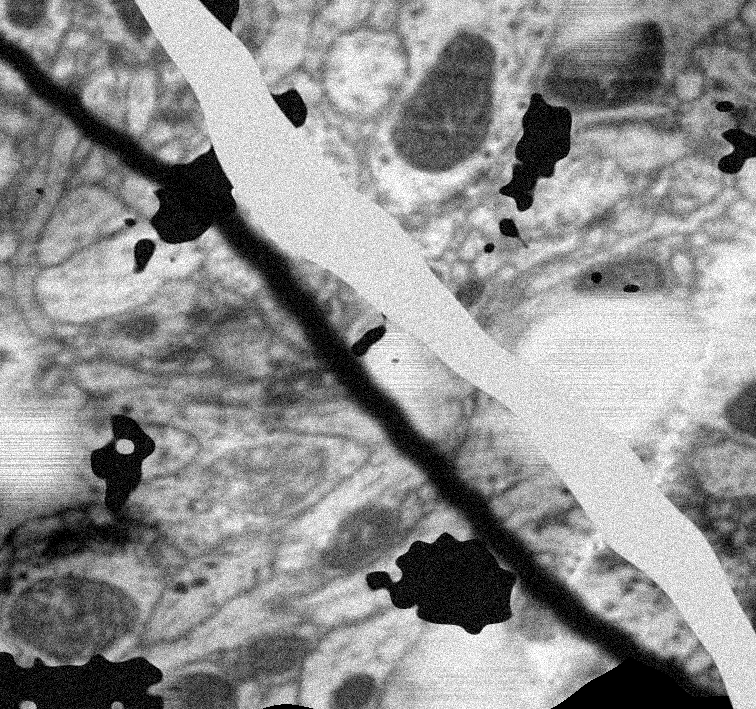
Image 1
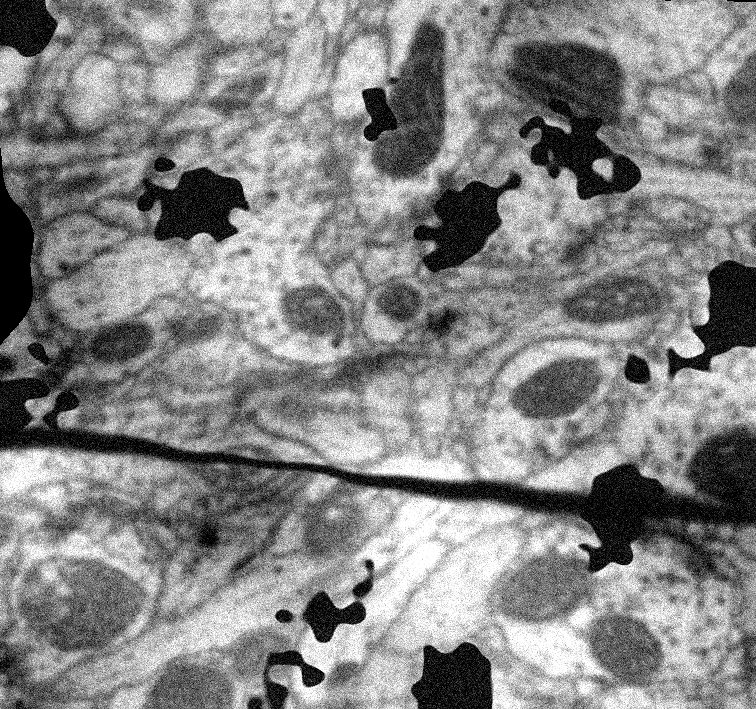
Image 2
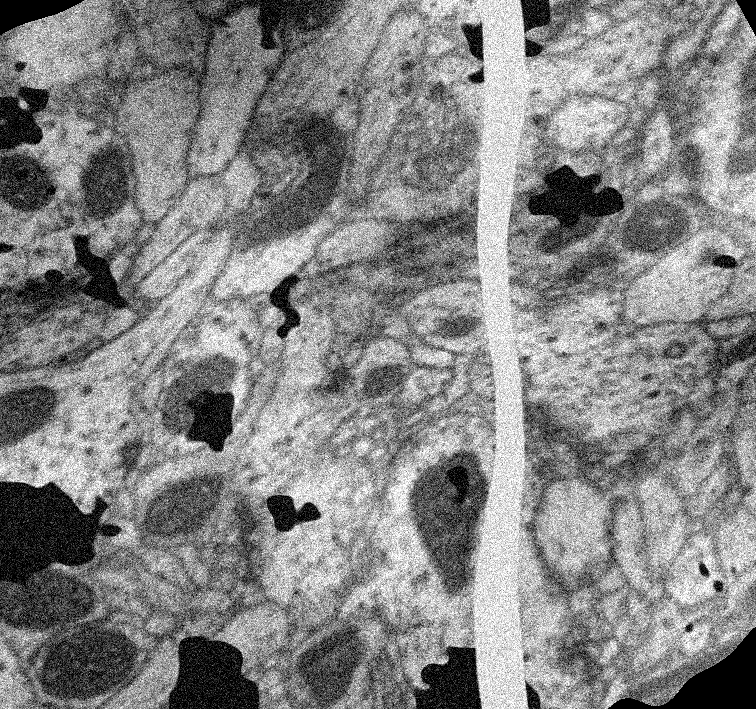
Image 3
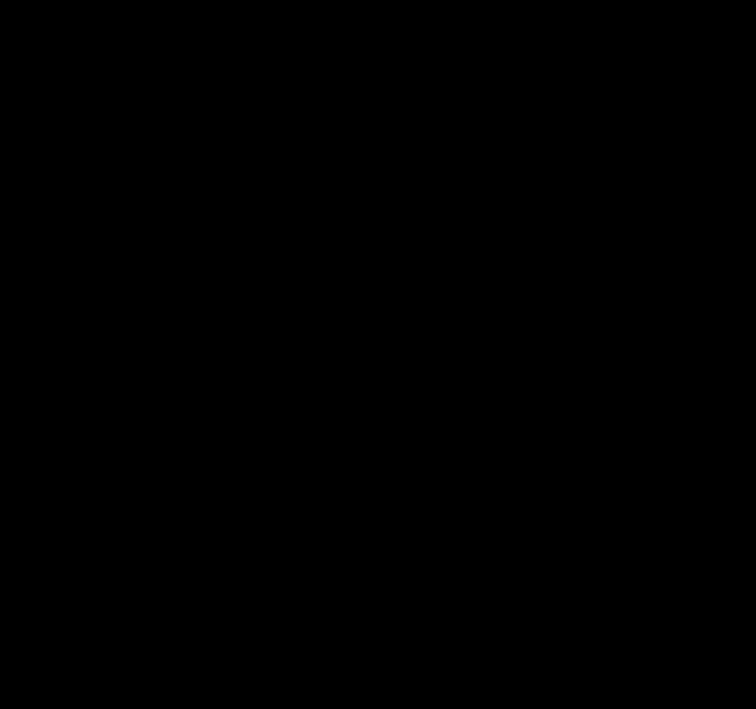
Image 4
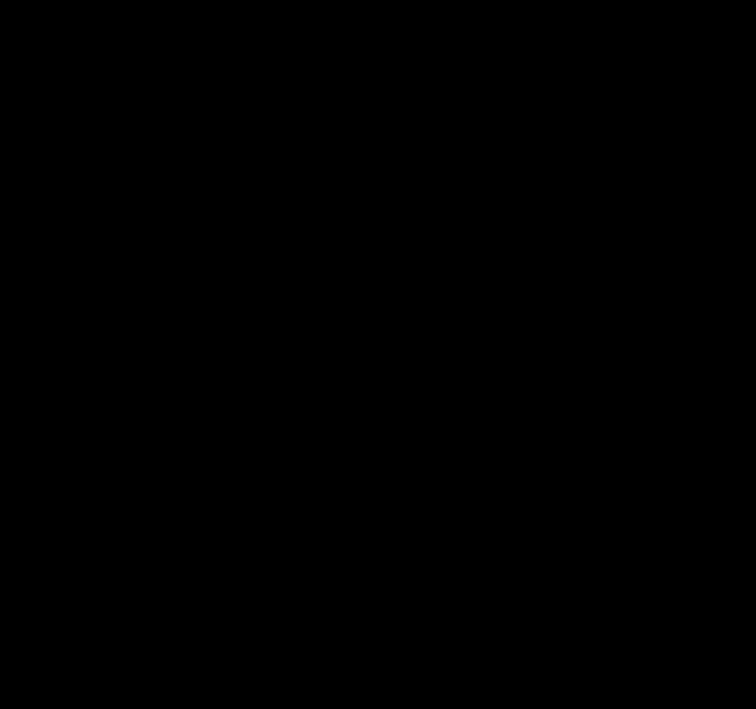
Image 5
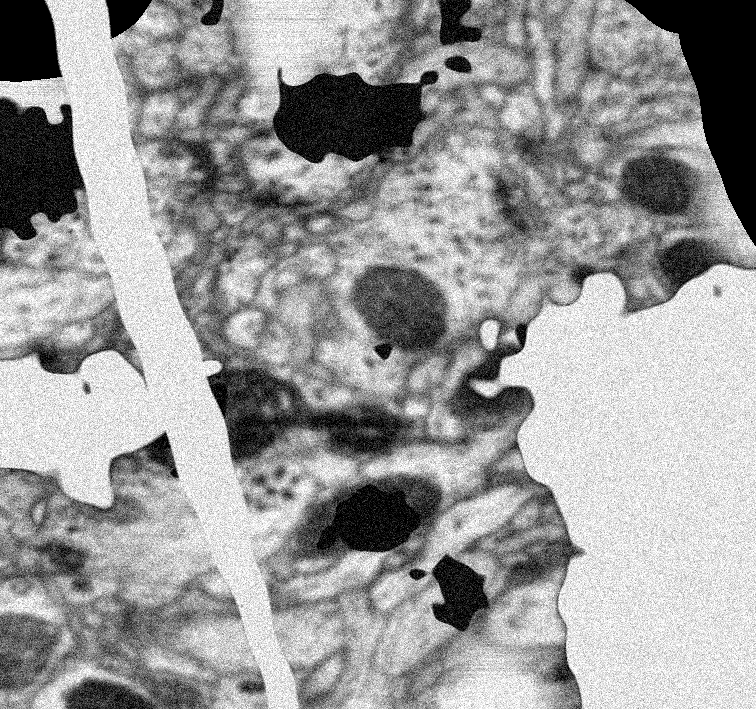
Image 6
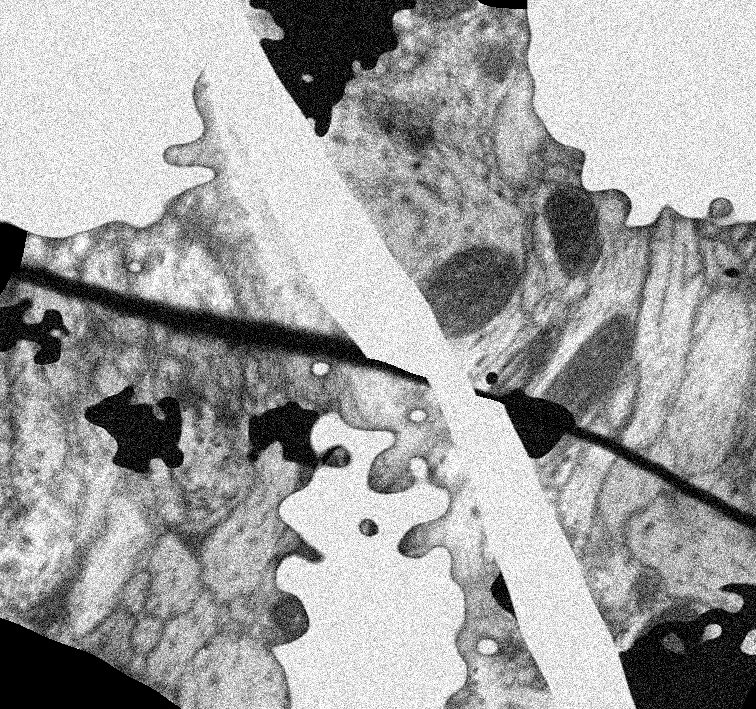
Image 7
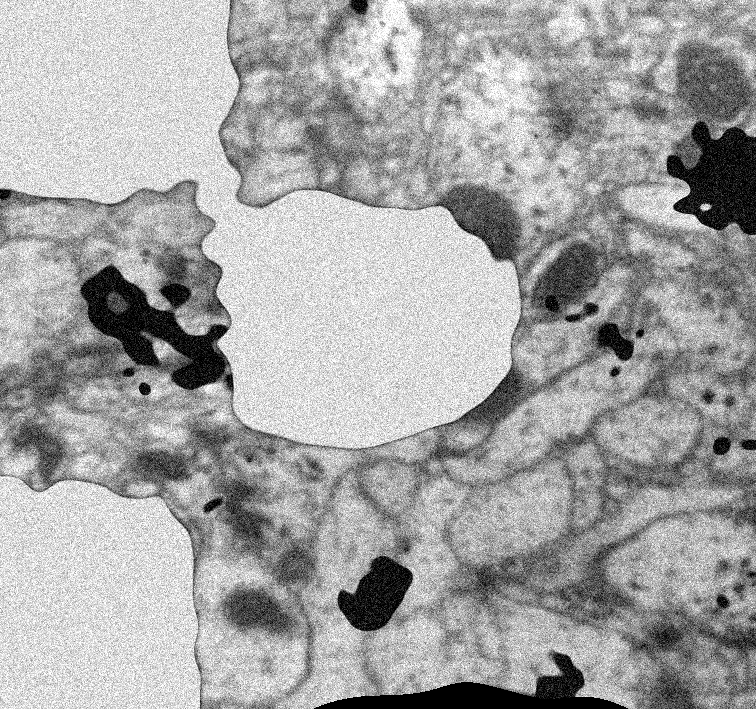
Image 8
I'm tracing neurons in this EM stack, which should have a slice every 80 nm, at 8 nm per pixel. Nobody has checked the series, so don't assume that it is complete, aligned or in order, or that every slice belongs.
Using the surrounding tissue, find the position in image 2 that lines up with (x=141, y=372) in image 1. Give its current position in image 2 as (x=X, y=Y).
(x=127, y=387)

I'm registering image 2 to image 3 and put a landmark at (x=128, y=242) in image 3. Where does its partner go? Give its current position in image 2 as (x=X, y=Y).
(x=565, y=524)

